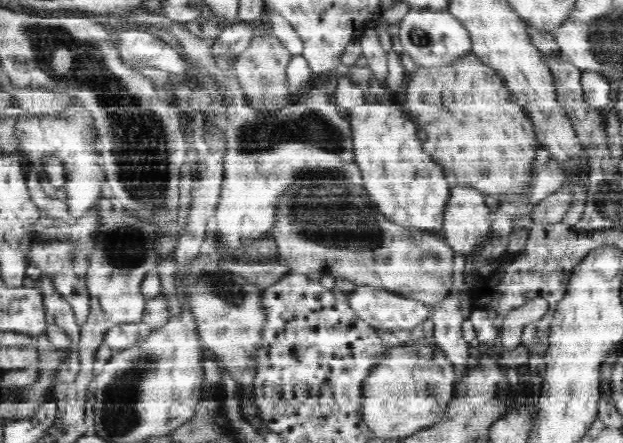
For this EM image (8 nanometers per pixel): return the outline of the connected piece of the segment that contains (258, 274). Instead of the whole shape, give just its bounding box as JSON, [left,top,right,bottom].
[217,259,293,288]

